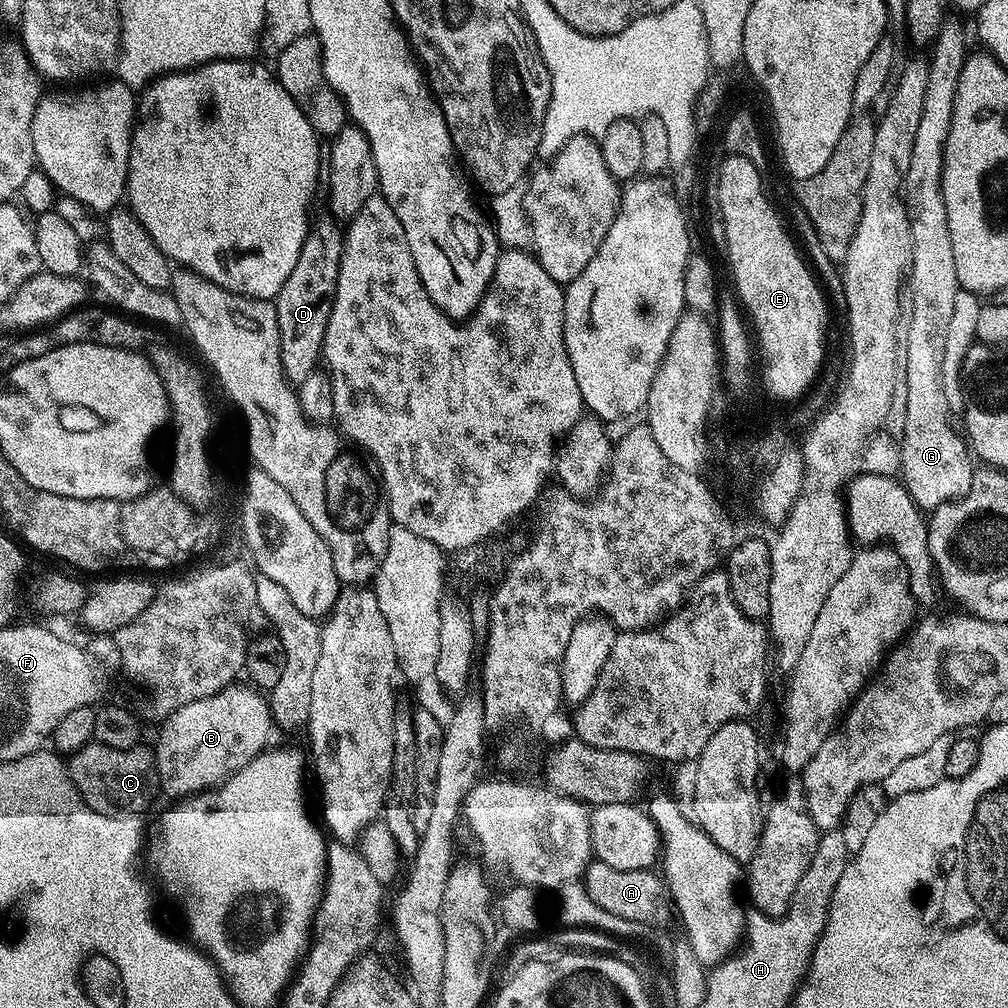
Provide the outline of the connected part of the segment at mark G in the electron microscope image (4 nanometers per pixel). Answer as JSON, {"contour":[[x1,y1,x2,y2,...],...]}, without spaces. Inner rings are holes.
{"contour":[[953,18,945,19,940,26,940,31,936,34,936,39,931,45,930,51,932,56,927,57,928,62,928,77,926,78,926,98,922,105,922,119,918,122,918,134,914,138,914,151,910,153,910,170,906,170,906,178,904,179,904,187,902,195,904,198,904,207,908,209,908,221,910,222,910,238,912,239,912,267,906,277,906,288,910,293,910,319,908,322,908,333,906,334,906,354,904,361,906,362,906,426,904,427,904,437,900,439,900,471,902,483,907,488,910,498,915,502,917,508,921,510,935,510,943,504,949,504,952,500,959,500,961,496,970,490,972,478,974,475,973,457,970,455,970,449,966,443,965,437,952,429,952,424,948,421,950,409,946,400,946,390,944,379,946,373,946,333,950,326,950,317,954,314,954,298,961,292,960,283,958,282,958,270,954,270,954,245,950,242,950,226,946,222,946,204,942,198,942,174,944,173,944,147,946,146,946,138,950,134,950,122,954,114,954,98,958,90,958,78,962,74,962,66,964,61,970,55,970,47,968,48,968,40,964,37,964,28,958,21]]}

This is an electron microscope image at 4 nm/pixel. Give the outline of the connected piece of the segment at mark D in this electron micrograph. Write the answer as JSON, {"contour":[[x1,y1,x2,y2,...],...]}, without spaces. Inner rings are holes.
{"contour":[[335,219,320,220,311,225,308,236,304,239,302,250,298,254,298,262,294,262,294,270,290,270,290,278,282,282,277,296,274,297,279,326,279,357,282,358,284,376,289,383,298,386,306,380,307,375,317,369,323,353,326,322,332,309,334,290,338,286,338,266,342,262,345,233]]}

